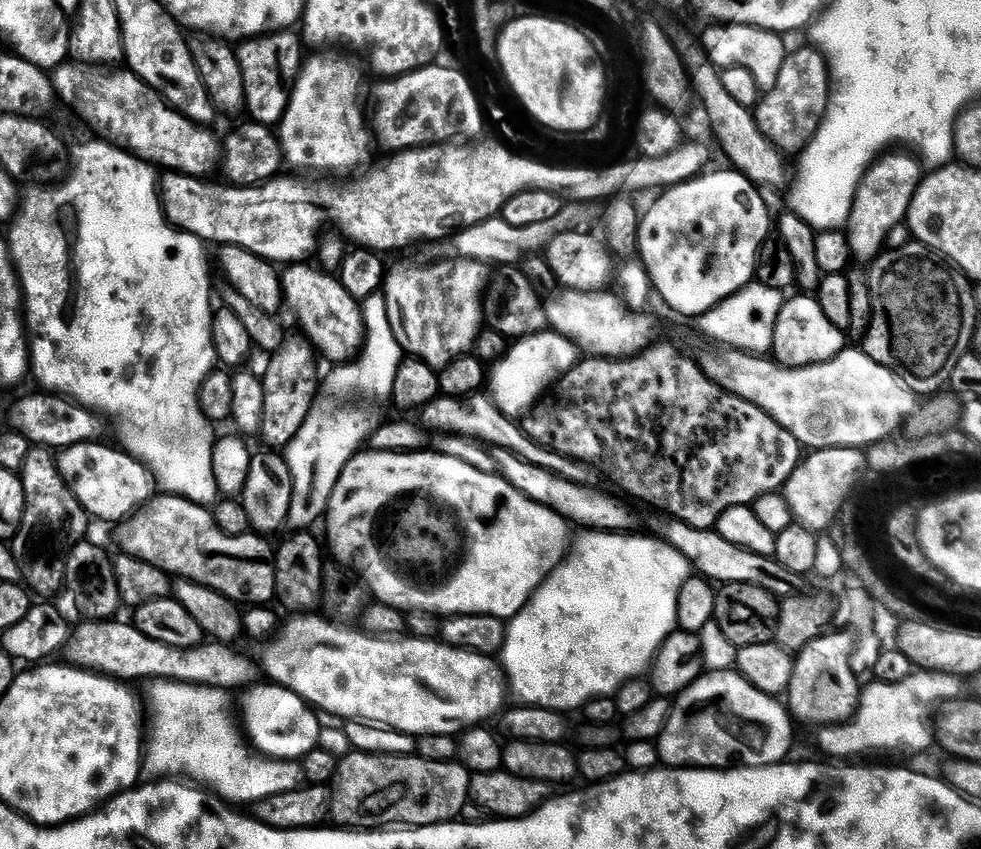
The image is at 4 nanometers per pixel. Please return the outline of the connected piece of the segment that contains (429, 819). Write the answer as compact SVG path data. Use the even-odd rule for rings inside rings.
M349 751L345 760L336 765L336 776L330 783L327 815L340 830L388 830L393 826L424 828L428 824L443 824L457 819L464 807L469 807L468 781L470 773L459 762L430 762L419 754L410 756L377 756L375 752Z

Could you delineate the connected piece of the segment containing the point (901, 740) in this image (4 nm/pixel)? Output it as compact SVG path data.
M913 671L906 682L894 682L882 684L872 682L865 687L860 694L860 706L856 709L856 715L851 720L840 725L823 727L820 734L820 748L828 756L844 756L847 752L862 752L866 748L880 748L883 744L898 744L912 750L928 750L934 744L934 728L928 725L928 707L936 704L939 700L952 700L960 692L959 684L953 679L954 676L945 674L943 671Z

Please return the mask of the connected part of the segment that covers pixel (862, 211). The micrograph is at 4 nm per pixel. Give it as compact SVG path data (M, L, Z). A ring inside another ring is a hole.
M881 155L864 173L848 215L846 231L852 259L864 256L864 266L871 265L872 261L885 251L890 230L894 230L894 226L905 223L908 207L922 179L922 171L920 172L922 166L915 157L892 155Z

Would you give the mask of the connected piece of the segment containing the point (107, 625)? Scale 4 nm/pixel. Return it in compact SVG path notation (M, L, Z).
M118 620L83 621L69 635L62 649L65 663L71 667L95 671L120 680L126 678L176 679L183 683L203 684L221 690L255 685L262 676L261 667L227 643L206 642L197 648L180 649L162 646L146 638L135 625L120 624Z

